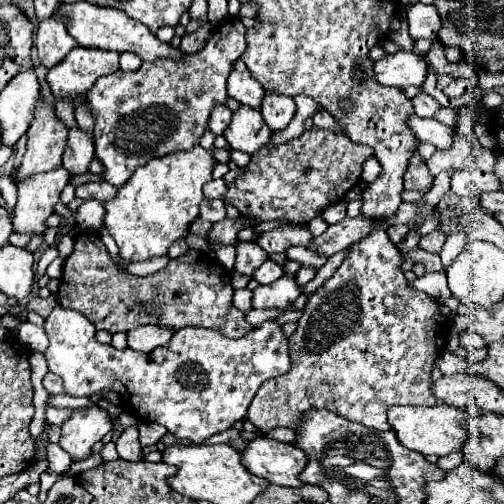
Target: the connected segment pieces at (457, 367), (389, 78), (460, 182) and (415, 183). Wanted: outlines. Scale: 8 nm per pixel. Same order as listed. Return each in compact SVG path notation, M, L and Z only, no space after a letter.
M444 352L440 358L438 358L438 368L442 370L442 374L460 374L460 372L466 372L466 368L470 366L466 362L466 358L462 356L454 356L450 352Z
M394 52L374 62L374 74L382 86L422 86L426 80L426 62L418 54Z
M460 170L452 174L452 192L462 198L480 198L484 192L498 192L500 180L492 172Z
M418 152L412 154L408 160L408 170L404 172L404 188L406 190L430 190L434 178L430 176L426 162L420 158Z

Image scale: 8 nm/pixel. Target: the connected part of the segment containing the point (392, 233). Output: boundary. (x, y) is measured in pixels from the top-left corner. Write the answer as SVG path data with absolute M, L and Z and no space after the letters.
M406 224L390 226L390 228L388 228L388 238L390 238L394 244L400 244L400 242L406 238L408 230L410 230L410 226L406 226Z

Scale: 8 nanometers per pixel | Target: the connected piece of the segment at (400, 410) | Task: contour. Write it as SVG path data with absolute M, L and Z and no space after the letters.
M446 404L438 406L392 406L388 408L388 424L392 426L396 438L404 448L414 450L422 456L446 456L454 450L462 448L466 438L464 428L460 428L460 420L464 416L462 408L448 408Z

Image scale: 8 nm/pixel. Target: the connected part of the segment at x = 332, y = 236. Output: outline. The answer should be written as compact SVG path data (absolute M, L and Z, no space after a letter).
M356 216L356 218L344 218L338 224L328 226L328 230L314 238L308 244L308 250L324 254L324 256L334 256L340 250L346 250L350 244L354 244L356 240L362 240L368 232L372 232L372 222L364 216Z

